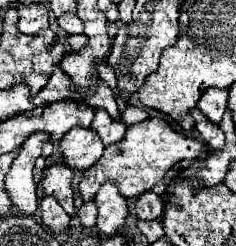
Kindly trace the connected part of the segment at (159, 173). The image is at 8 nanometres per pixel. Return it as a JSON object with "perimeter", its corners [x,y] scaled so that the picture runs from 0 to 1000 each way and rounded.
{"perimeter":[[[636,476],[602,500],[576,500],[559,516],[542,516],[534,557],[441,606],[441,630],[415,646],[407,671],[390,671],[364,703],[347,744],[331,752],[347,809],[381,817],[398,809],[398,793],[415,785],[415,768],[449,744],[449,736],[483,736],[508,768],[508,785],[525,801],[585,801],[610,776],[636,776],[669,736],[695,728],[695,711],[754,663],[780,646],[839,646],[873,622],[873,589],[847,565],[822,557],[788,557],[754,533],[737,533],[737,516],[678,484],[678,476]]]}

